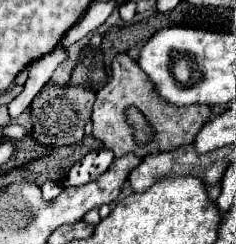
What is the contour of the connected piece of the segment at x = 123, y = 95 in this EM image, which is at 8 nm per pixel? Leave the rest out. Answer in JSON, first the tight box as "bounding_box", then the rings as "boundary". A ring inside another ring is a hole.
{"bounding_box":[92,55,210,157],"boundary":[[[118,55],[112,63],[112,77],[110,81],[96,93],[94,109],[92,109],[92,123],[94,131],[92,135],[104,143],[106,149],[114,151],[114,157],[122,157],[126,153],[134,153],[140,157],[152,155],[156,151],[172,151],[184,143],[192,143],[196,137],[196,131],[208,121],[210,107],[208,105],[184,105],[176,107],[174,103],[164,103],[160,95],[156,95],[156,89],[152,87],[152,81],[148,75],[136,65],[134,59],[128,55]],[[136,107],[150,127],[158,131],[158,143],[136,143],[134,141],[134,127],[128,123],[126,109]]]}

